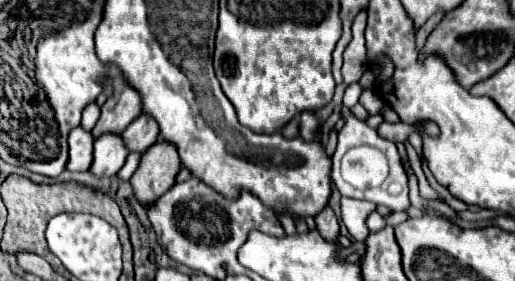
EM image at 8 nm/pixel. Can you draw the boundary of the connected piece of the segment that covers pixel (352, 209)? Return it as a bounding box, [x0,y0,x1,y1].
[341,197,375,241]

